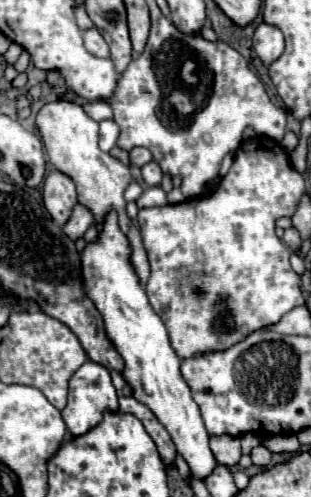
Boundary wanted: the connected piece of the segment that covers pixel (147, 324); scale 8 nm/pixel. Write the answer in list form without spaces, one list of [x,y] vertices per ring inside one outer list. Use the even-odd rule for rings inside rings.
[[[110,212],[104,220],[104,230],[98,242],[88,244],[82,252],[82,276],[86,292],[100,310],[106,326],[106,334],[124,358],[126,366],[122,376],[134,390],[134,398],[146,404],[156,418],[170,432],[178,454],[188,462],[194,478],[208,478],[208,472],[218,466],[210,446],[208,432],[204,428],[200,408],[192,400],[192,392],[180,374],[180,358],[168,340],[168,330],[160,316],[152,310],[148,296],[130,264],[128,238],[118,228],[116,212]]]

